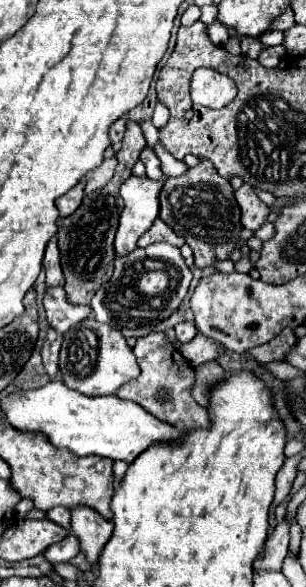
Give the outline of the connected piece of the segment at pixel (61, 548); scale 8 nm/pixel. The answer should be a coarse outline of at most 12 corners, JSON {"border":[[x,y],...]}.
{"border":[[75,534],[49,546],[45,558],[51,564],[69,562],[79,554]]}

